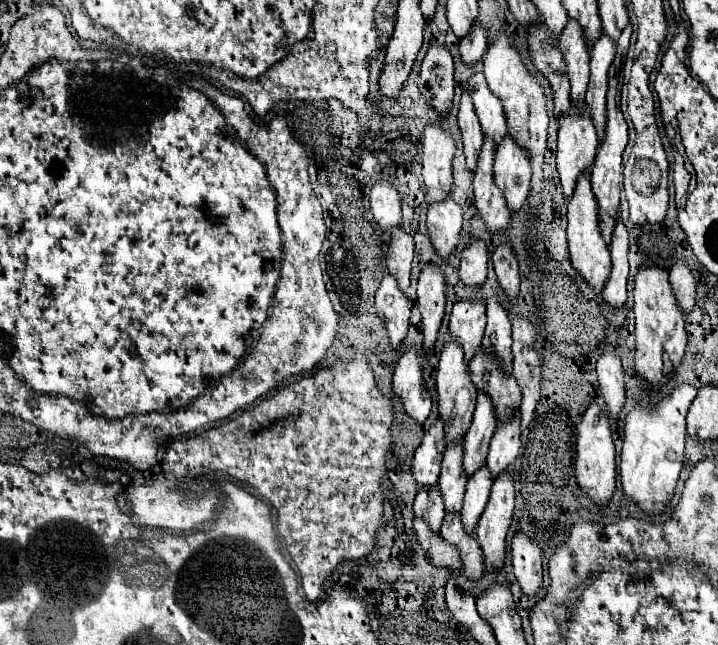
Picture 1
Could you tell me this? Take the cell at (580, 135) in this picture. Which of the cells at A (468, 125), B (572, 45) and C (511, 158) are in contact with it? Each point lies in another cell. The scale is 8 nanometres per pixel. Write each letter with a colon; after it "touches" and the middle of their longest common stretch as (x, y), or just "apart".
A: apart
B: touches (577, 108)
C: apart

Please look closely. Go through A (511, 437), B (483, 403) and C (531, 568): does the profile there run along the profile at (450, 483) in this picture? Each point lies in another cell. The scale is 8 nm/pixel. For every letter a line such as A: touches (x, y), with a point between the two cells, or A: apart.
A: apart
B: touches (461, 462)
C: apart

